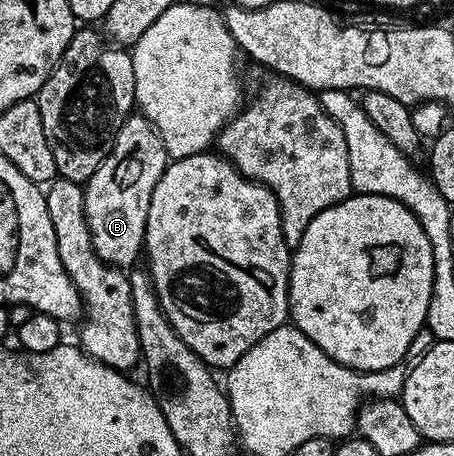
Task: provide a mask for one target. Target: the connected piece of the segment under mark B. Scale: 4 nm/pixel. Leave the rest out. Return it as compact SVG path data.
M141 113L129 114L115 137L115 147L84 183L84 214L92 233L95 253L107 265L130 269L143 252L146 219L154 187L162 177L170 158L160 133Z

